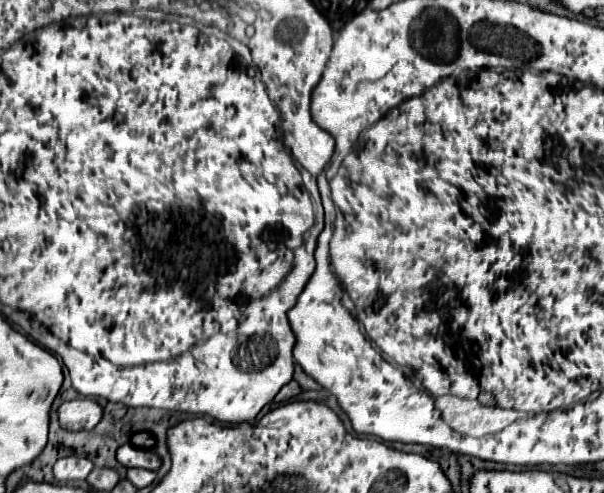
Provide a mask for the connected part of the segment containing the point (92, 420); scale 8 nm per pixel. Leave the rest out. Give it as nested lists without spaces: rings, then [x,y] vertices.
[[[95,399],[67,401],[59,407],[59,423],[67,431],[93,429],[103,417],[103,407]]]

